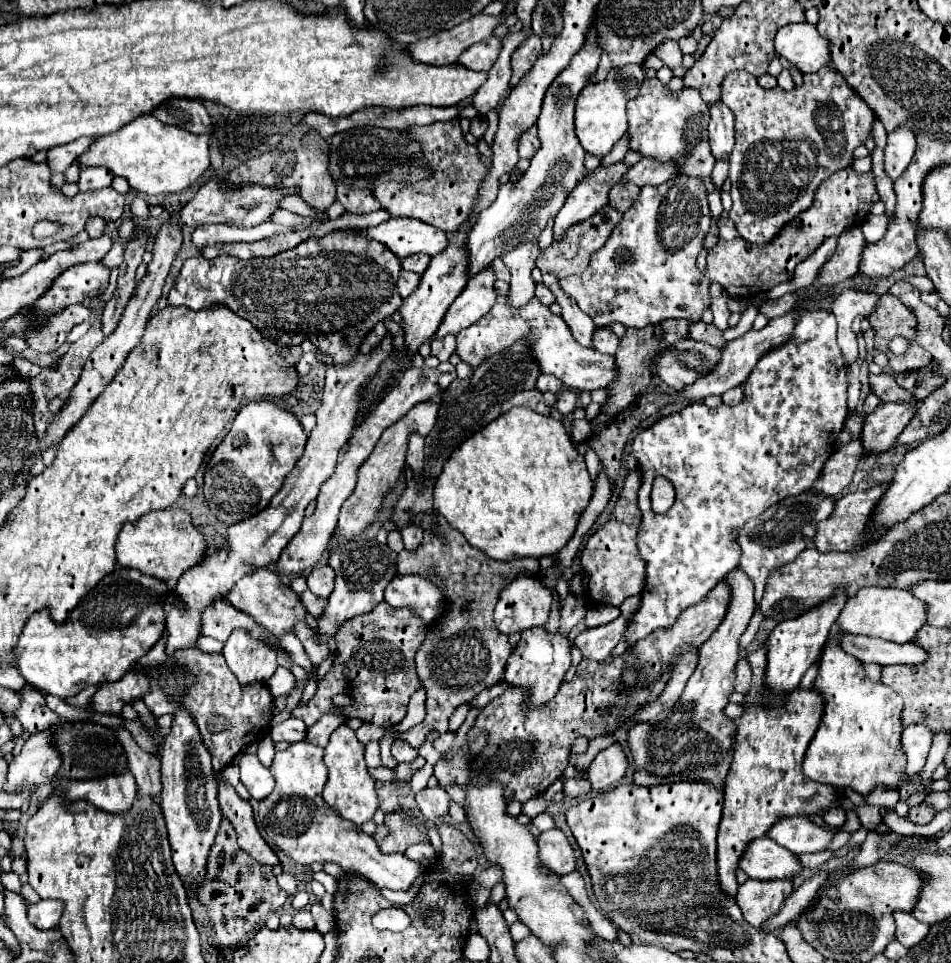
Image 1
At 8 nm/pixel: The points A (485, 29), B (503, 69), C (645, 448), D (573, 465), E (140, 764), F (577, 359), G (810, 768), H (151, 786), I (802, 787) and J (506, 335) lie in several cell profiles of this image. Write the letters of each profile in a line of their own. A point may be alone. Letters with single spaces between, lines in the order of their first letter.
A
B
C
D
E H
F J
G
I

